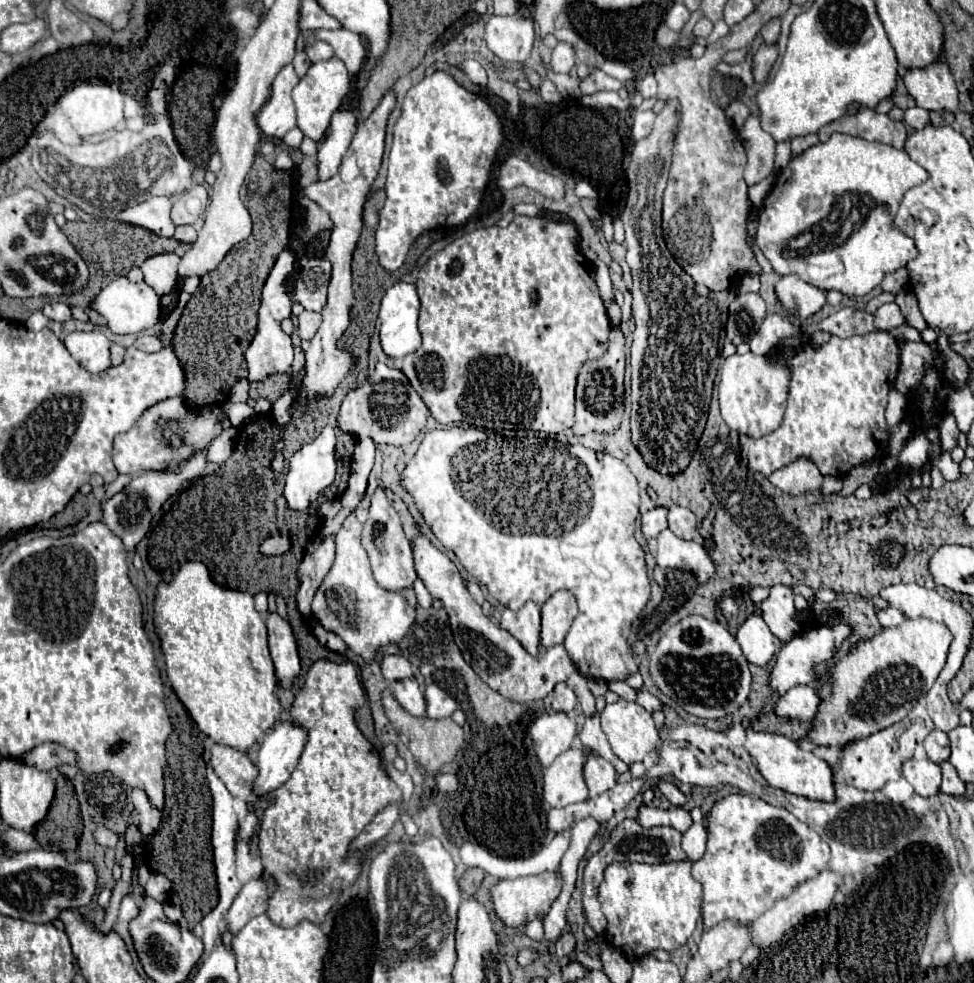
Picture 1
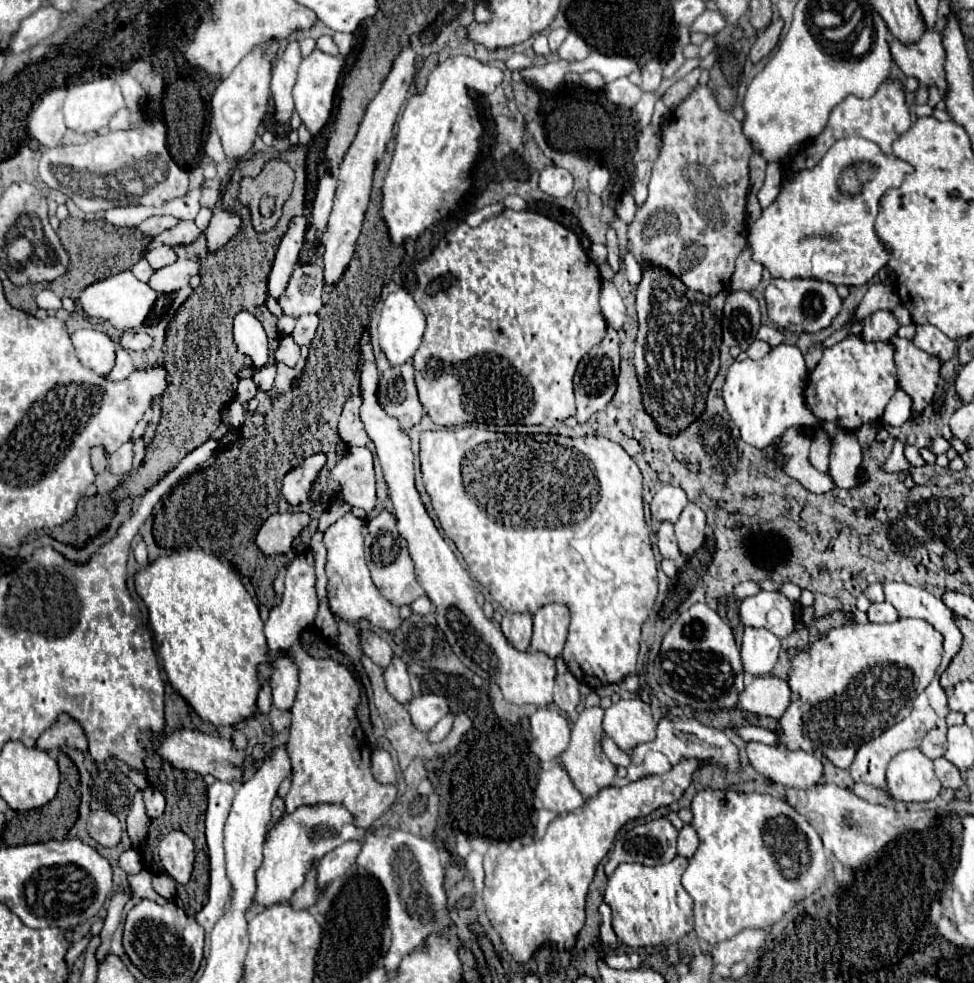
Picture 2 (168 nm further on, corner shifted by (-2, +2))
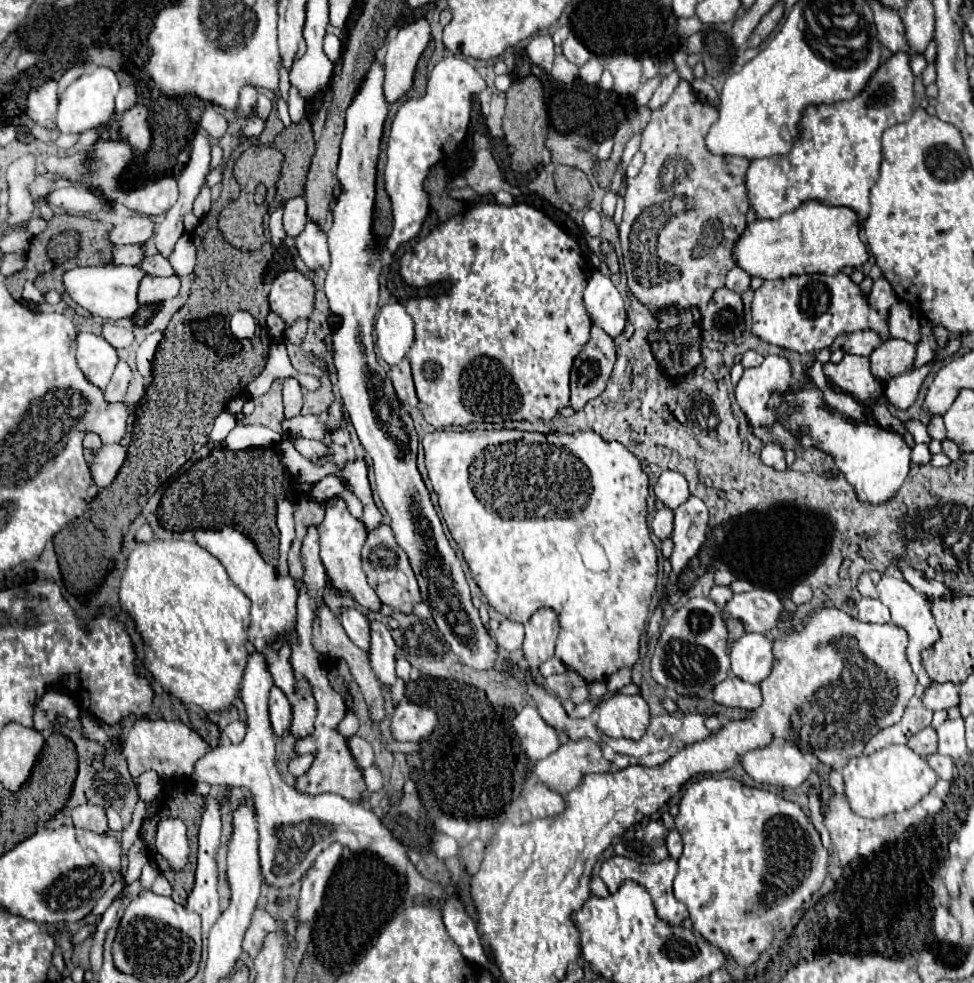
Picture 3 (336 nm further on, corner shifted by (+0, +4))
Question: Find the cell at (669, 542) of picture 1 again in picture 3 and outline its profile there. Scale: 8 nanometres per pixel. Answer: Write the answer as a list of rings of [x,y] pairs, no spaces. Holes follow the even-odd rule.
[[[662,506],[662,508],[656,512],[654,520],[652,520],[652,532],[654,532],[660,540],[666,540],[666,538],[670,538],[670,534],[672,534],[672,522],[674,522],[672,510],[666,508],[666,506]]]

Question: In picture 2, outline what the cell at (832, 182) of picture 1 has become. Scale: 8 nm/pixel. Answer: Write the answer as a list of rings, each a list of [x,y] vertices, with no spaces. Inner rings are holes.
[[[858,136],[838,140],[818,166],[812,170],[802,170],[788,180],[778,198],[756,222],[752,222],[748,232],[752,260],[760,262],[772,274],[772,278],[816,278],[836,286],[866,284],[880,268],[888,264],[890,256],[874,230],[878,200],[888,188],[898,188],[908,172],[912,172],[908,162],[902,162],[892,154],[882,154],[870,140]],[[852,162],[874,164],[874,172],[858,196],[848,196],[836,186],[844,166]]]

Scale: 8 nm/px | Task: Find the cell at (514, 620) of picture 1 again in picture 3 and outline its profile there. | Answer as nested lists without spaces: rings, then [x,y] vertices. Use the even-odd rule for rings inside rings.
[[[502,620],[500,628],[494,634],[500,650],[508,650],[514,652],[518,648],[522,648],[524,642],[524,626],[520,622],[514,620]]]

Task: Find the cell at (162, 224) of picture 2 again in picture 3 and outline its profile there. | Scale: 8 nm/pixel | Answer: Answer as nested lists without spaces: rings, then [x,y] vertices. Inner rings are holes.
[[[130,214],[120,224],[116,224],[110,232],[110,242],[116,246],[124,244],[144,244],[154,234],[154,222],[144,214]]]

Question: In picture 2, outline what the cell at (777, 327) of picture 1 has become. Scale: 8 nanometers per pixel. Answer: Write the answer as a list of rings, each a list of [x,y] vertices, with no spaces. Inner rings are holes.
[[[752,342],[752,344],[748,346],[748,350],[746,350],[748,358],[752,358],[752,360],[760,360],[760,358],[764,358],[768,352],[770,352],[770,346],[768,346],[766,342]]]

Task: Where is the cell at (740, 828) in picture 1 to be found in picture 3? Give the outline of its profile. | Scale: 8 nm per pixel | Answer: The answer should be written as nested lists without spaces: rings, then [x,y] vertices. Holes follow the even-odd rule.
[[[702,778],[694,782],[680,800],[676,828],[682,834],[684,852],[678,860],[674,896],[688,906],[694,930],[712,946],[734,956],[740,966],[752,964],[770,946],[774,934],[792,920],[794,912],[826,878],[828,852],[802,808],[778,794],[744,786],[738,780]]]

